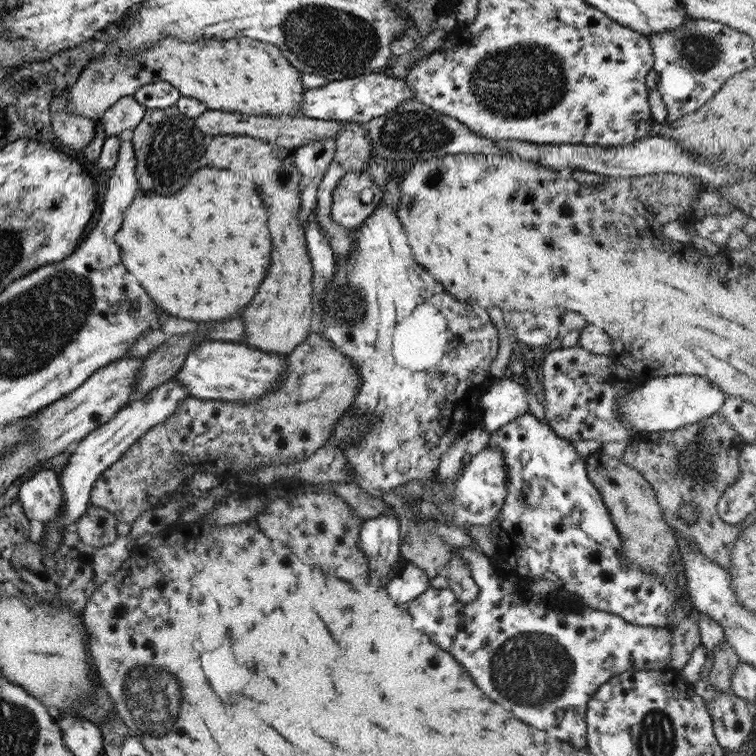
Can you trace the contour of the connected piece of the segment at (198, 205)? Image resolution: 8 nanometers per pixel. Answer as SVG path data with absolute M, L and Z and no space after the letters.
M201 168L193 172L191 180L173 196L135 196L133 204L125 210L114 241L119 247L125 270L135 276L152 302L171 316L203 324L203 320L235 316L239 308L247 306L265 278L271 250L265 220L266 208L261 204L251 180L227 169Z

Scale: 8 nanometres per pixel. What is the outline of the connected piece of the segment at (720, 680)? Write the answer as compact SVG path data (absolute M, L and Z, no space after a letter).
M726 640L722 644L723 646L715 647L715 651L712 652L712 666L707 679L717 691L733 695L733 690L729 686L729 677L731 677L733 667L738 663L738 658L733 648L726 643Z

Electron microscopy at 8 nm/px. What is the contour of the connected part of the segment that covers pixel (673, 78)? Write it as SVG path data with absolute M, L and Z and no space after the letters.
M703 18L691 19L678 28L646 37L653 50L652 69L658 74L655 87L665 104L666 122L673 122L684 114L697 110L719 90L719 86L731 74L753 66L751 54L755 40L727 24Z

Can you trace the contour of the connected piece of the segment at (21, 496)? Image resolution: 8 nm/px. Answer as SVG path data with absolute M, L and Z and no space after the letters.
M49 469L35 471L19 485L18 502L29 520L47 523L61 511L58 473Z

